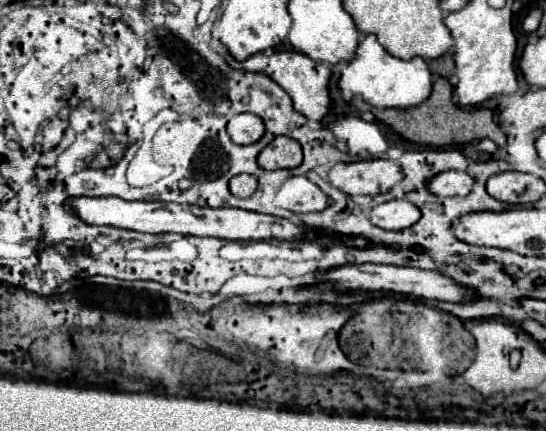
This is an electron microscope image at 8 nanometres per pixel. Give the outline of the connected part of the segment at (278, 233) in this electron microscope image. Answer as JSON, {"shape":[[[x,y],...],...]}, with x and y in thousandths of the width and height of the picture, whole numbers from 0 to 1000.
{"shape":[[[126,457],[126,485],[159,522],[196,522],[218,531],[240,531],[255,541],[328,541],[328,545],[364,545],[364,550],[401,550],[419,559],[456,559],[456,555],[551,555],[573,550],[577,541],[551,527],[551,517],[533,517],[500,499],[478,499],[449,485],[386,485],[386,480],[346,480],[321,471],[288,466],[229,466],[218,457]]]}

